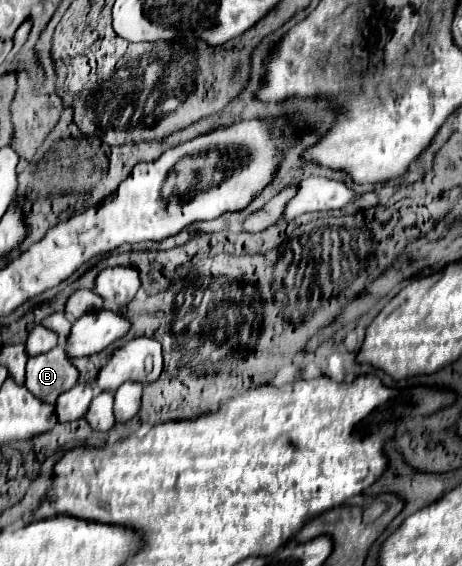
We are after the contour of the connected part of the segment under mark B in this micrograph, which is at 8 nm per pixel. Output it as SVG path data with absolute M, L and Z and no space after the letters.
M61 347L41 353L27 361L25 387L41 401L55 403L61 393L77 383L77 369L67 359Z

